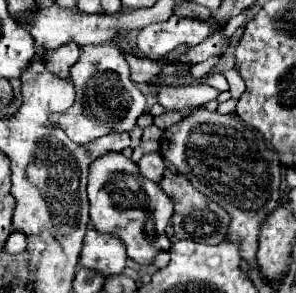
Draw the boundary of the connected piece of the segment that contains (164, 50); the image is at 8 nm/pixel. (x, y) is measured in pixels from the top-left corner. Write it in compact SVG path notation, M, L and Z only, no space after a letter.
M171 16L165 22L143 28L137 36L137 48L151 60L159 60L181 44L199 44L218 29L213 20L195 20Z

